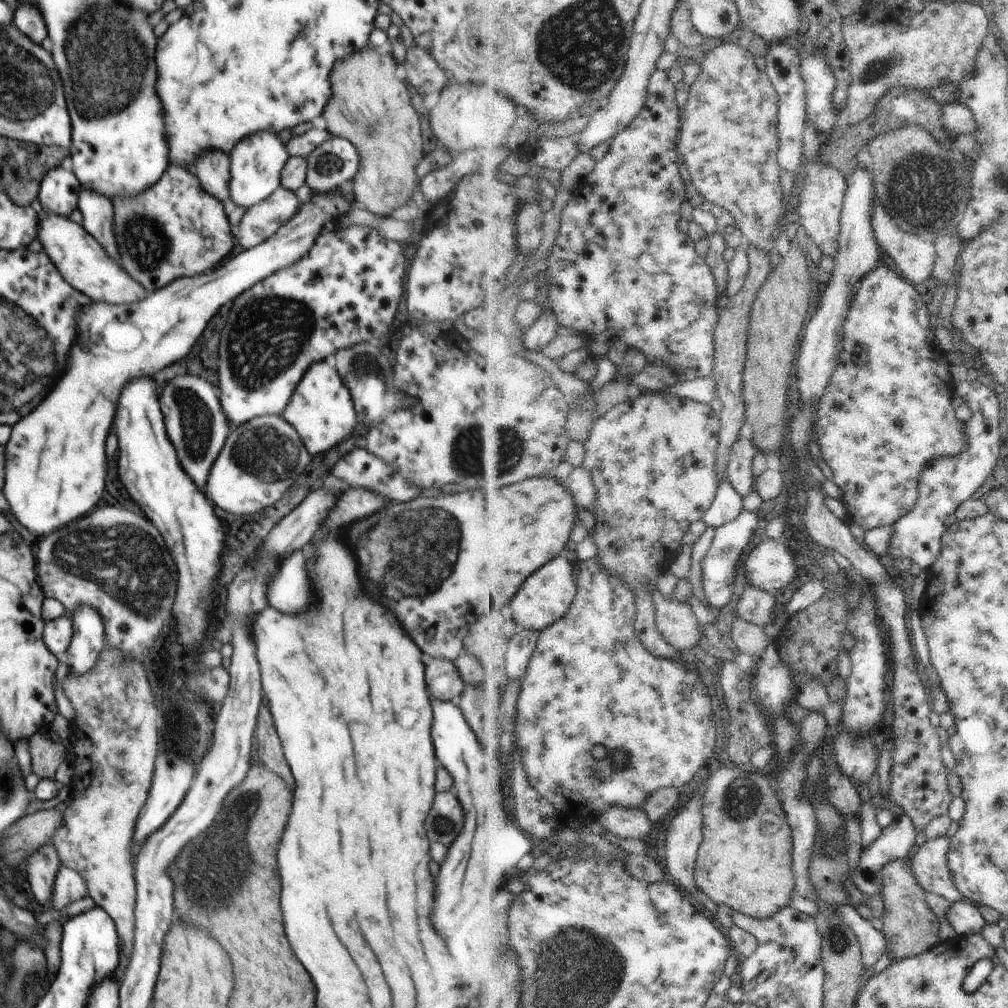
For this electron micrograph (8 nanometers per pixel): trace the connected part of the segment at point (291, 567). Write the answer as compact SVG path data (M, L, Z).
M294 552L280 564L276 578L270 582L268 602L270 606L292 614L302 612L312 604L302 552Z

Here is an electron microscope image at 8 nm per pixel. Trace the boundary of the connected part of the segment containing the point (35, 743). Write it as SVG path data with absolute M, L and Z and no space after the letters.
M47 730L34 733L29 740L32 772L40 779L54 779L58 766L65 761L65 747L54 741Z

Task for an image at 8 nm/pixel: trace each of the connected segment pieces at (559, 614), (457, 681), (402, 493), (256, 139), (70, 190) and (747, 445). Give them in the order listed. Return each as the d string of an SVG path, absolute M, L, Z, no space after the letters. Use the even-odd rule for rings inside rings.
M560 555L527 580L510 606L511 614L514 614L514 620L522 626L522 630L532 629L542 633L571 611L578 596L578 582L574 572L576 570L572 560Z
M441 658L426 660L426 684L430 696L444 702L457 701L465 689L465 682L456 665L451 660Z
M354 448L344 454L332 468L332 476L350 484L362 486L388 496L394 502L416 498L421 492L411 485L399 472L392 470L381 458L372 456L362 448Z
M256 131L245 136L231 150L230 159L230 208L235 206L251 207L266 200L281 186L281 172L289 159L286 146L274 131Z
M58 164L43 176L36 206L44 212L50 211L69 217L77 208L80 188L82 186L75 172L64 169Z
M754 439L739 440L734 446L729 466L729 479L744 498L753 493L757 482L754 461L758 451L759 448L754 443Z

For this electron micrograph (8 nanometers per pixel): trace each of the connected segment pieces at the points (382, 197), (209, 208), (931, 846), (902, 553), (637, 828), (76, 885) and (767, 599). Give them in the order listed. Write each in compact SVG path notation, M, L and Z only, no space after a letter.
M370 43L346 58L337 60L329 76L332 94L322 114L329 134L344 137L358 151L360 164L353 178L352 192L355 204L382 217L389 216L395 208L406 204L414 194L419 185L416 166L419 164L418 158L423 154L422 144L424 144L420 137L419 114L410 103L406 87L408 82L398 79L396 68L398 63L387 46L375 48Z
M169 163L168 168L148 192L141 192L133 197L115 197L113 204L113 223L115 237L120 250L119 262L136 282L140 282L146 290L158 290L174 282L182 276L196 276L212 270L226 258L234 243L228 221L228 207L217 198L206 194L201 182L189 168Z
M946 835L924 843L918 854L911 858L915 877L925 891L938 894L953 905L964 900L962 893L953 885L947 865L951 838Z
M959 382L956 387L959 402L966 402L972 411L968 421L964 421L964 434L967 447L958 454L944 455L928 460L921 480L921 495L917 507L895 524L896 534L892 541L890 557L910 558L923 562L929 569L941 551L942 535L956 521L956 508L971 498L972 494L983 485L1000 462L1000 448L1005 438L1003 423L1000 418L999 399L996 392L980 382Z
M624 805L608 807L598 821L619 837L638 840L643 840L650 834L655 823L644 808L635 809Z
M61 865L55 876L52 898L42 910L61 910L67 904L80 900L86 895L86 881L75 870Z
M750 585L742 596L737 614L748 622L765 627L771 623L776 606L778 606L776 595L772 596L769 591Z

